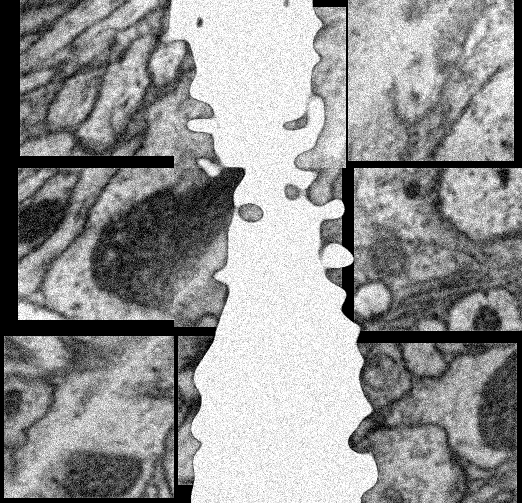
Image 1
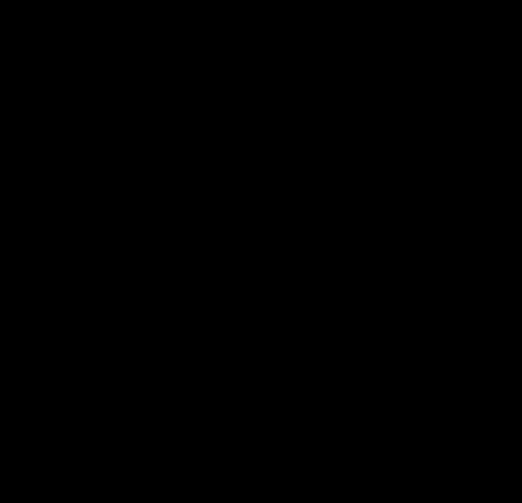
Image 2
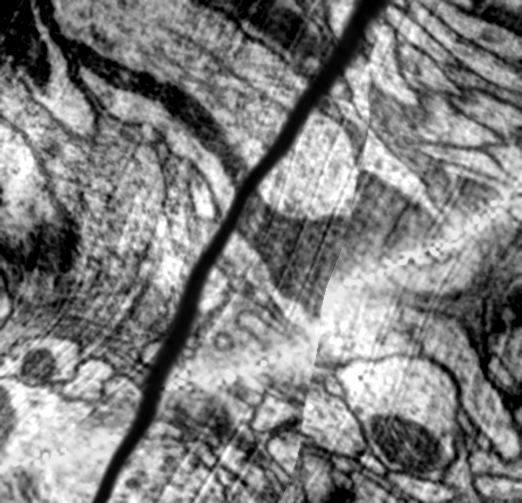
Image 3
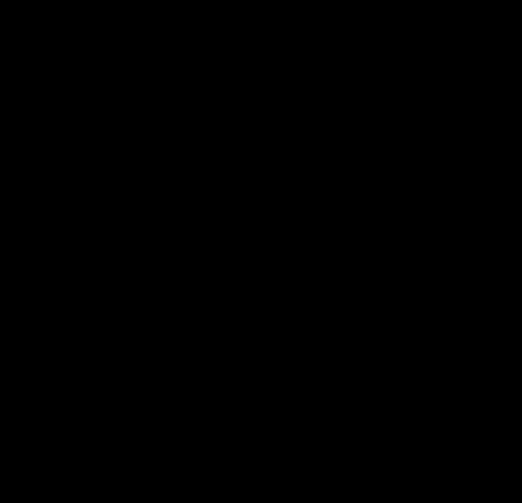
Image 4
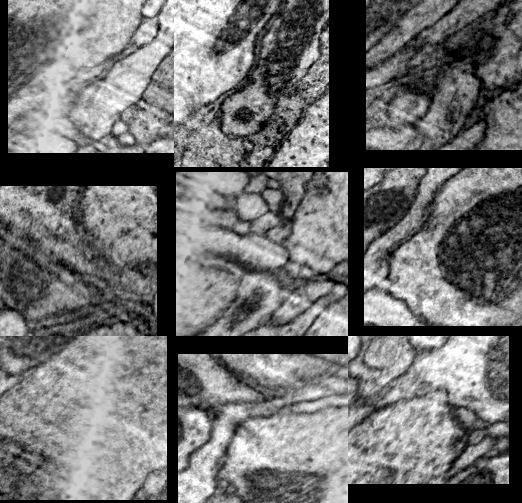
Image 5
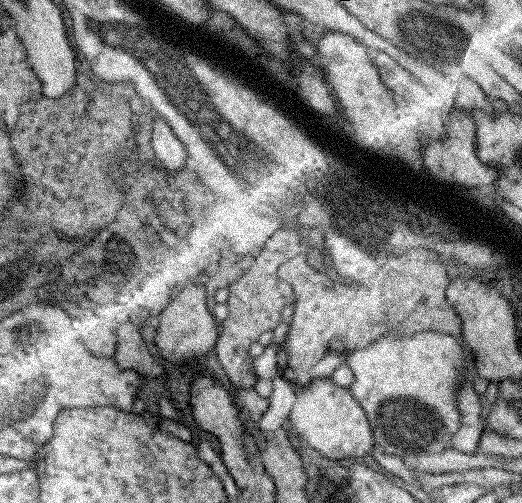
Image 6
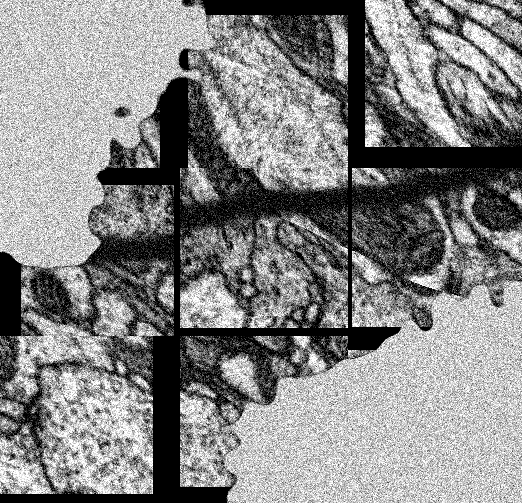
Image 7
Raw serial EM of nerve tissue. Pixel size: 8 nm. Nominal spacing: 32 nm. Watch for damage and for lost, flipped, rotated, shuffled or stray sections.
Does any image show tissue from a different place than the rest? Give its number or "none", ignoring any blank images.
none

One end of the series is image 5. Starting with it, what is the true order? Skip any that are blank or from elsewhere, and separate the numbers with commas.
5, 1, 3, 7, 6

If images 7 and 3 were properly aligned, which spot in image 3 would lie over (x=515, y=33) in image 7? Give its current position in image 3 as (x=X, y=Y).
(x=470, y=28)

